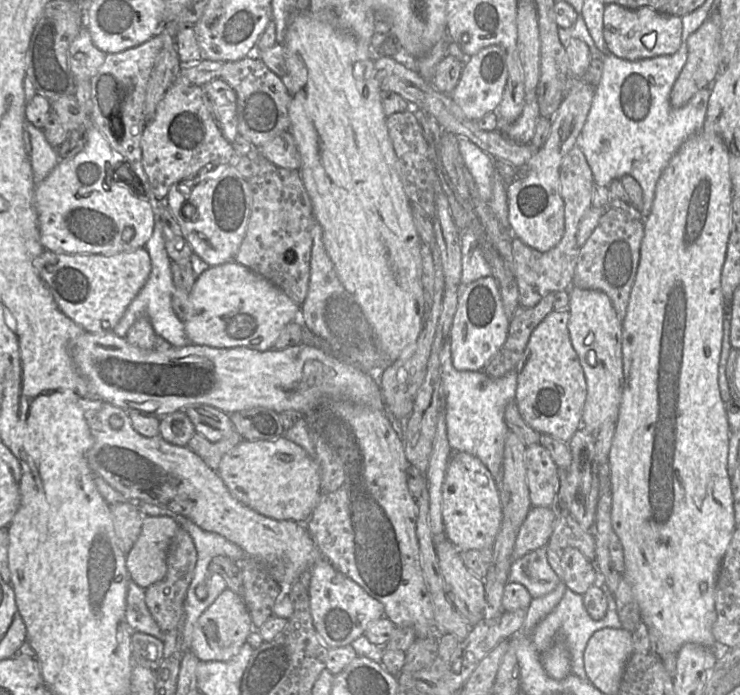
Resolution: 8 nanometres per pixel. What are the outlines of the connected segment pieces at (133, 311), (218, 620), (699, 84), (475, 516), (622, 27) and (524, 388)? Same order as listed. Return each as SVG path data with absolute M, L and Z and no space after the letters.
M150 198L148 201L152 205L155 214L153 234L145 245L151 259L151 273L146 284L137 297L131 302L113 332L117 336L125 338L129 329L138 318L147 317L157 336L167 340L173 347L179 348L189 345L191 342L186 334L184 322L178 318L171 303L172 293L176 287L173 283L172 261L167 254L162 233L160 217L163 201L159 201L156 198Z
M227 587L197 620L192 634L191 651L198 661L228 661L239 653L253 629L244 601Z
M712 11L704 23L688 37L687 49L687 61L670 93L670 104L673 108L681 108L700 89L709 83L713 85L713 81L722 70L720 27L716 11Z
M453 452L442 486L445 537L459 550L493 547L503 510L497 482L481 460L466 452Z
M607 4L603 13L603 38L609 53L637 61L658 56L672 55L680 47L682 36L681 17L665 15L649 7L627 9L618 4Z
M553 310L534 329L516 366L515 397L521 416L532 429L567 443L582 427L587 396L584 371L570 339L569 318L568 310Z

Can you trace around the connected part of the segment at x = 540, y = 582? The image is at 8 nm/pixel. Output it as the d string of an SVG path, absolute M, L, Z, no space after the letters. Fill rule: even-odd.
M541 547L513 561L508 581L523 585L532 598L538 598L553 591L561 579L547 560L546 548Z

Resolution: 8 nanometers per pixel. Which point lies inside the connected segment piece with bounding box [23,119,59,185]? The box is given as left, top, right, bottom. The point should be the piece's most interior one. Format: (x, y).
(43, 157)

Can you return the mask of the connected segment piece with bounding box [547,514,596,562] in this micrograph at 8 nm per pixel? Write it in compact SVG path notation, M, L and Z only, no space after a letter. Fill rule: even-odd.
M571 514L557 517L547 545L563 550L568 547L576 548L589 561L595 562L596 547L593 532L584 530Z

